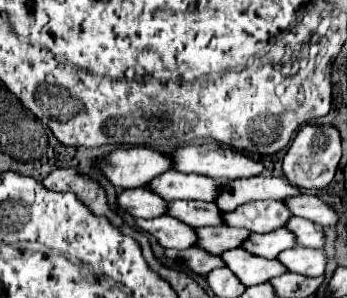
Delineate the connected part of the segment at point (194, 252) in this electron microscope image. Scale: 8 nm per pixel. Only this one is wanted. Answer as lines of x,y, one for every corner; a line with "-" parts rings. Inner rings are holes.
193,245
185,251
167,251
169,257
181,257
187,267
197,273
197,275
207,275
209,271
217,269
217,267
225,267
223,259
219,259
219,255
211,255
207,251
203,251
199,245

